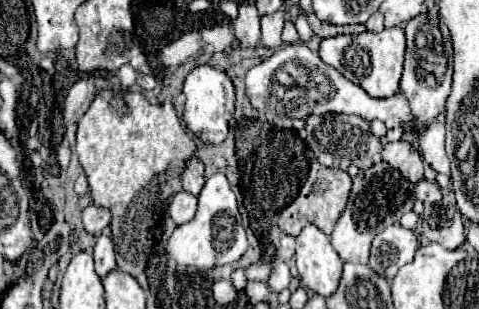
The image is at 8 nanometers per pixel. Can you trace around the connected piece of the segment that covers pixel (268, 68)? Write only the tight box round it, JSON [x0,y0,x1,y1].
[245,43,409,129]

